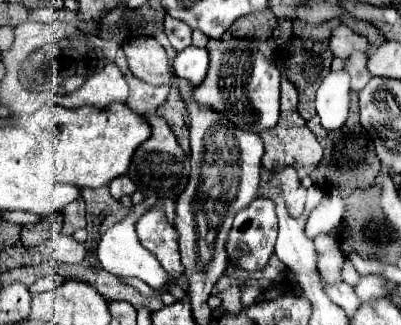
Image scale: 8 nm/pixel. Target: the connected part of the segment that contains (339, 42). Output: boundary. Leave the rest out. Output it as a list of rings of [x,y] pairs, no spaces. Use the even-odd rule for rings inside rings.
[[[340,24],[338,28],[332,30],[330,50],[332,50],[334,56],[338,56],[338,58],[348,58],[348,54],[350,54],[352,50],[364,50],[364,52],[368,52],[368,48],[370,48],[368,40],[366,40],[364,36],[352,32],[348,26]]]

